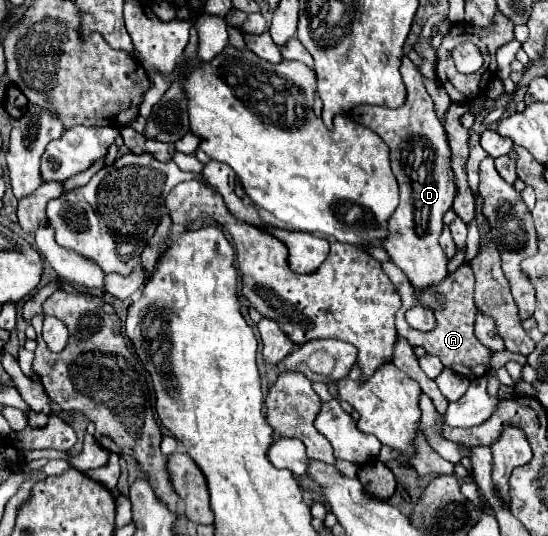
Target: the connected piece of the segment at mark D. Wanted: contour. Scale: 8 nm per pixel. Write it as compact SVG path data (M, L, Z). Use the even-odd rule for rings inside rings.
M404 56L400 74L406 86L406 102L400 108L384 108L362 104L352 108L348 116L368 128L372 128L390 148L392 172L400 186L400 204L396 212L388 220L388 234L380 240L380 246L388 252L390 260L404 270L410 282L422 290L428 286L436 286L448 274L448 258L438 246L438 236L442 232L442 216L452 208L452 200L456 196L456 182L452 180L450 168L450 148L446 142L446 130L434 112L434 102L424 88L424 78L414 66L414 62ZM416 138L418 138L418 154L416 154ZM402 144L412 150L408 158L402 152Z

